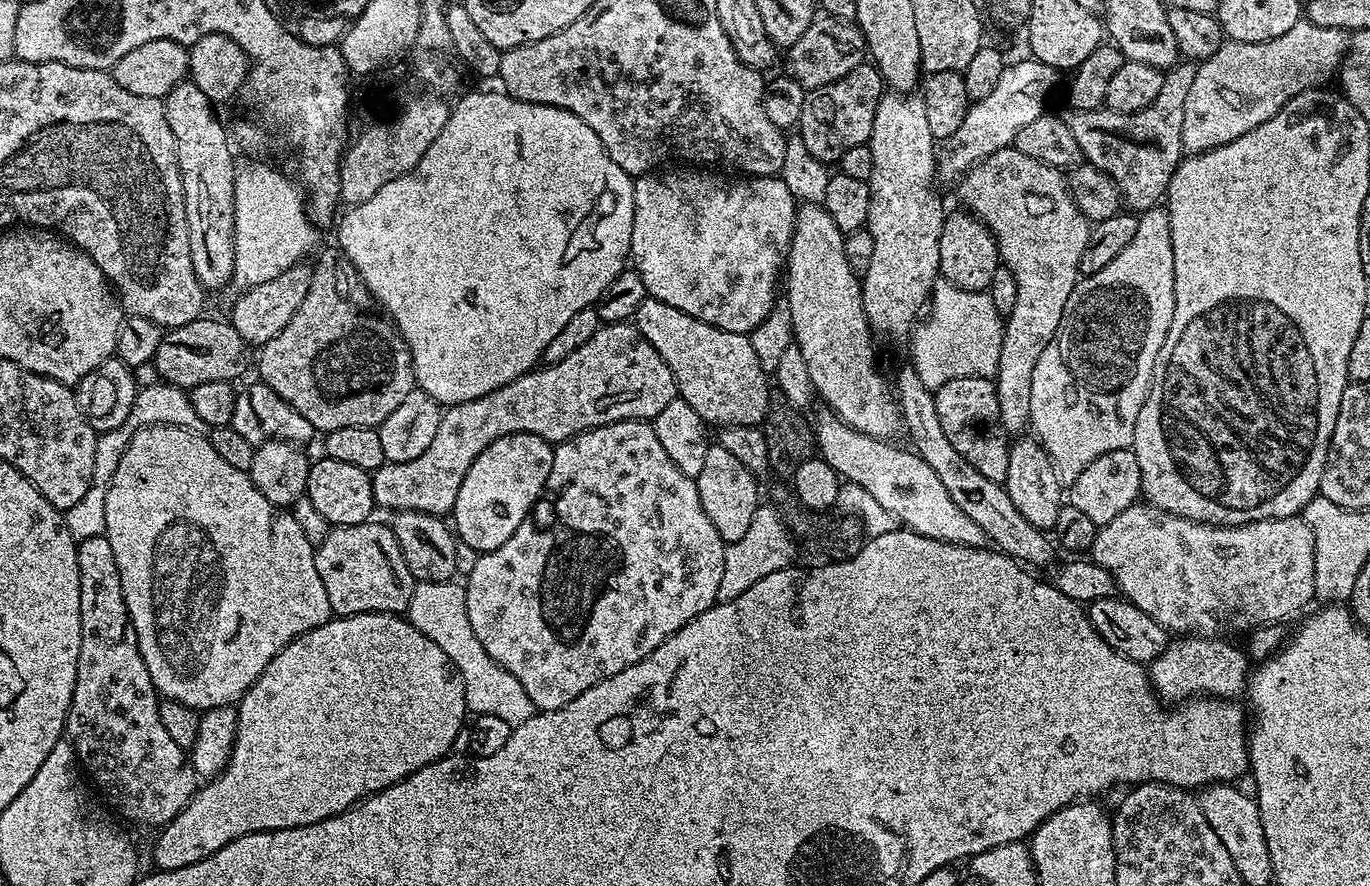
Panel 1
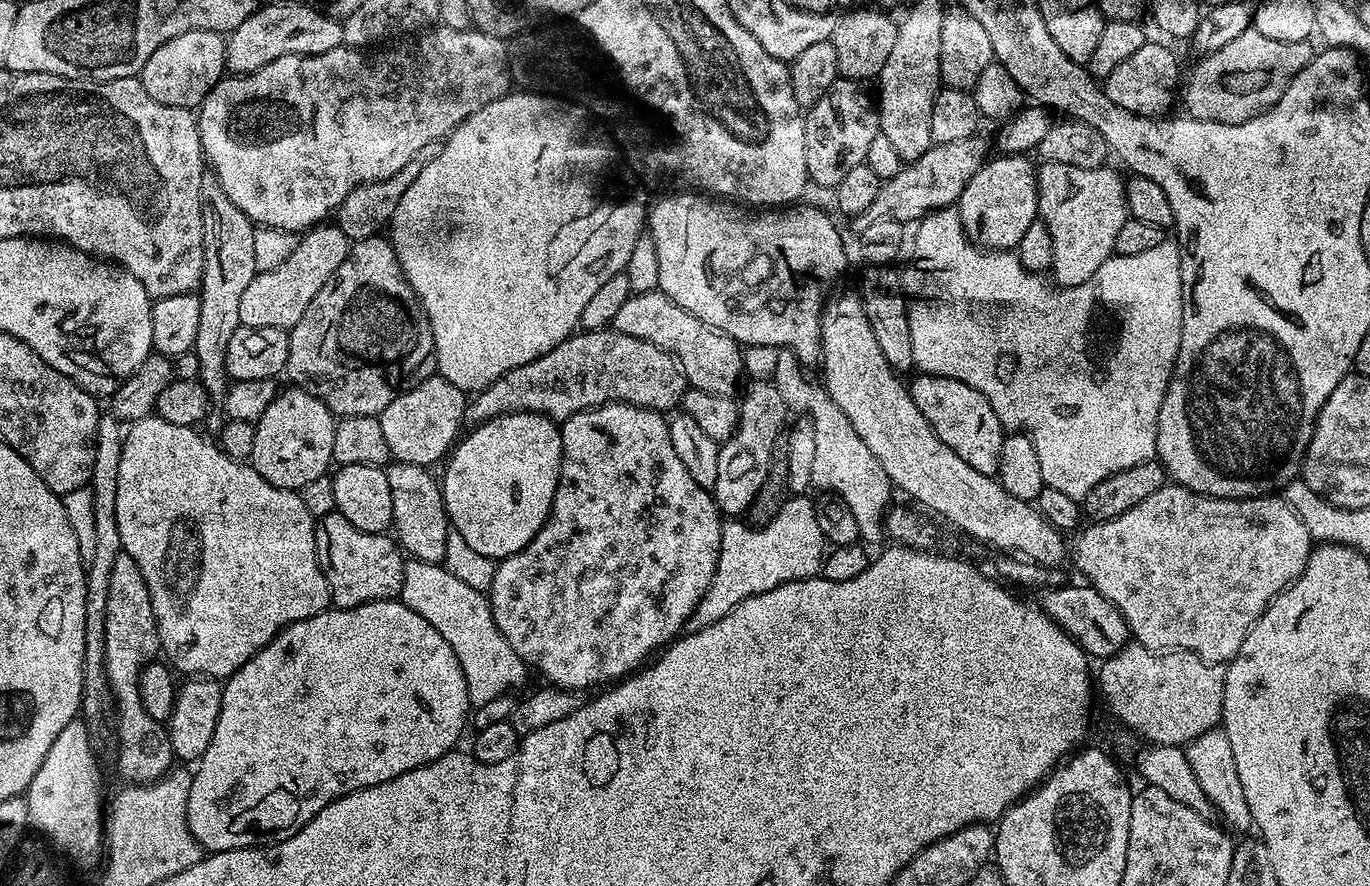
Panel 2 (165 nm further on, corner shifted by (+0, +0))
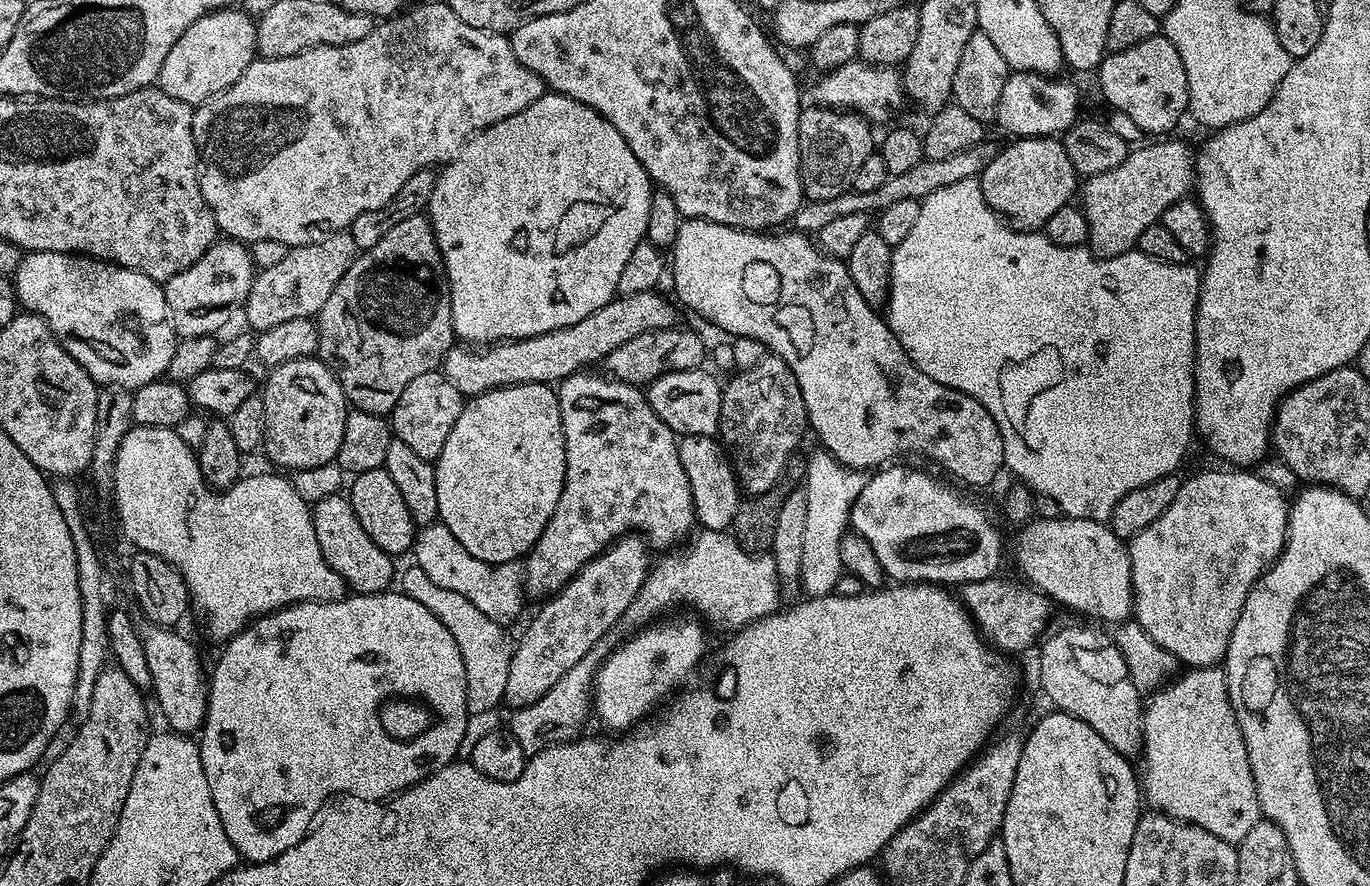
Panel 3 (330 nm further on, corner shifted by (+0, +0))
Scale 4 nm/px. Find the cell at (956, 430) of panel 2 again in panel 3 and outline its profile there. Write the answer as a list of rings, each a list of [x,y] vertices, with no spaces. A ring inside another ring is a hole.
[[[685,219],[676,235],[676,242],[670,249],[670,280],[672,276],[672,284],[676,287],[677,297],[675,296],[675,299],[681,305],[684,303],[689,308],[689,313],[696,313],[702,319],[716,323],[733,338],[745,336],[748,340],[757,340],[758,343],[768,347],[767,351],[771,355],[783,358],[786,366],[790,366],[794,378],[798,378],[798,386],[802,390],[806,402],[811,431],[813,433],[816,431],[817,438],[824,443],[822,444],[823,449],[840,460],[846,467],[876,470],[895,461],[892,459],[902,455],[903,452],[925,452],[930,459],[937,460],[949,472],[949,474],[947,473],[949,477],[957,476],[958,479],[965,480],[968,484],[990,483],[999,474],[1000,468],[1002,472],[1005,467],[1004,439],[999,426],[986,410],[986,406],[982,406],[982,402],[978,402],[970,394],[952,388],[949,384],[934,382],[934,378],[930,378],[930,374],[922,374],[922,370],[918,370],[918,366],[906,354],[900,339],[892,333],[892,327],[888,324],[887,319],[877,309],[871,308],[866,302],[866,298],[862,298],[858,286],[854,286],[854,278],[850,278],[845,261],[837,260],[835,256],[820,251],[817,241],[811,235],[795,230],[783,232],[781,231],[779,234],[746,232],[742,228],[722,226],[718,222],[709,220]]]

